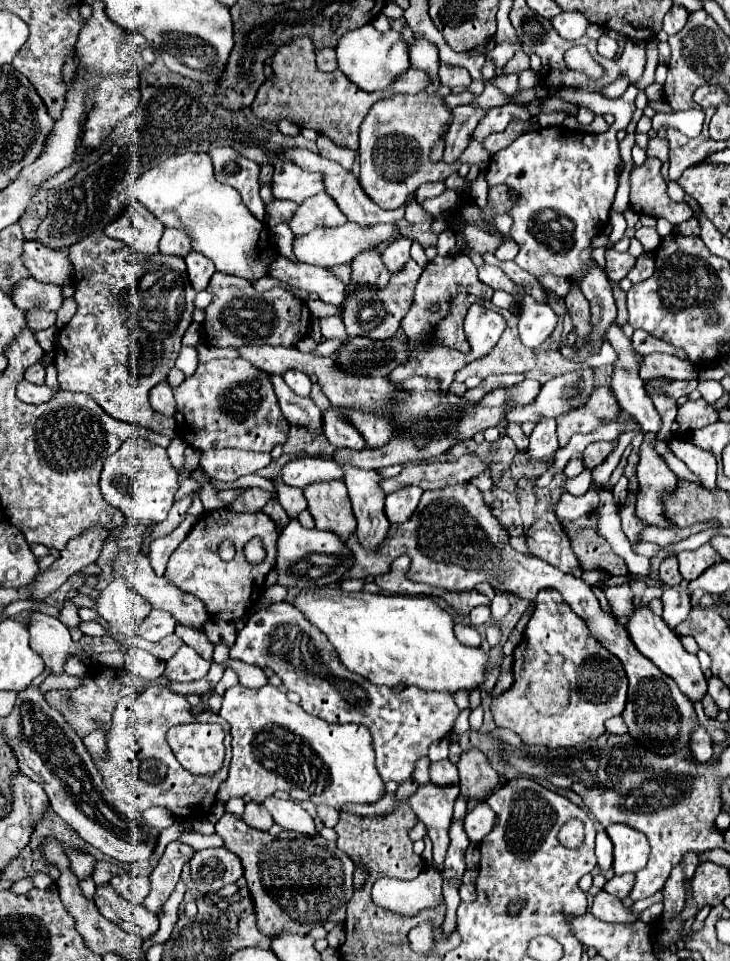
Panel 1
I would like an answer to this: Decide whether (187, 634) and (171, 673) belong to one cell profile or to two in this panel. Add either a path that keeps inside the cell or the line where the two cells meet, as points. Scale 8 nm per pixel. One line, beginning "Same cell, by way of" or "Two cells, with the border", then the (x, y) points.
Two cells, with the border (182, 642), (185, 642), (187, 645), (189, 645), (189, 647), (192, 647), (203, 659), (212, 662)

